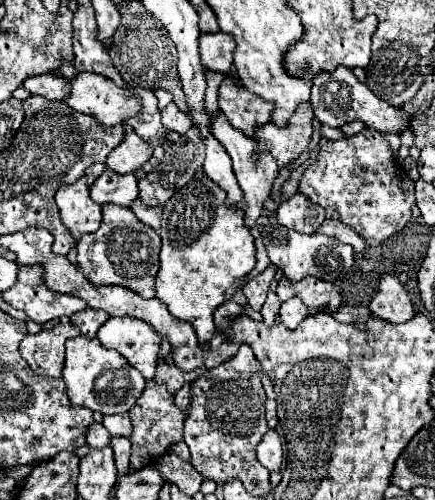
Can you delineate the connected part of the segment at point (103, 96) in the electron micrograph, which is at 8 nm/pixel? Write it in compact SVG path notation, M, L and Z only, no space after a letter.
M80 72L78 76L74 76L72 80L68 80L70 84L70 94L64 98L64 102L74 108L76 112L84 112L94 116L100 124L104 126L114 126L114 124L122 124L128 118L132 118L138 110L140 110L140 102L134 94L130 94L128 90L116 86L110 78L96 74L96 72Z

